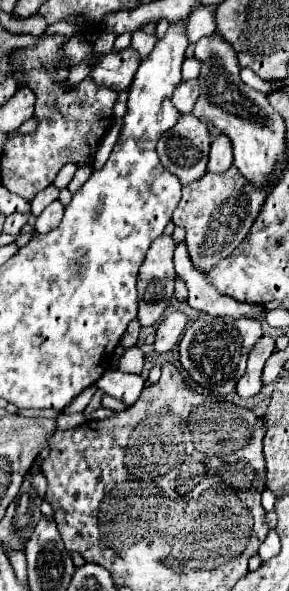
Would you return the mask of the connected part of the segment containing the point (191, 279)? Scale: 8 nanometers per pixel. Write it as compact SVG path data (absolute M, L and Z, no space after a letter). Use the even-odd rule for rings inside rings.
M178 244L174 252L174 268L176 276L186 282L188 286L188 304L196 310L204 310L206 314L214 316L248 316L248 318L262 318L262 308L254 304L238 302L230 296L218 294L218 290L204 278L202 272L196 272L192 268L192 262L188 260L188 248L186 244Z

